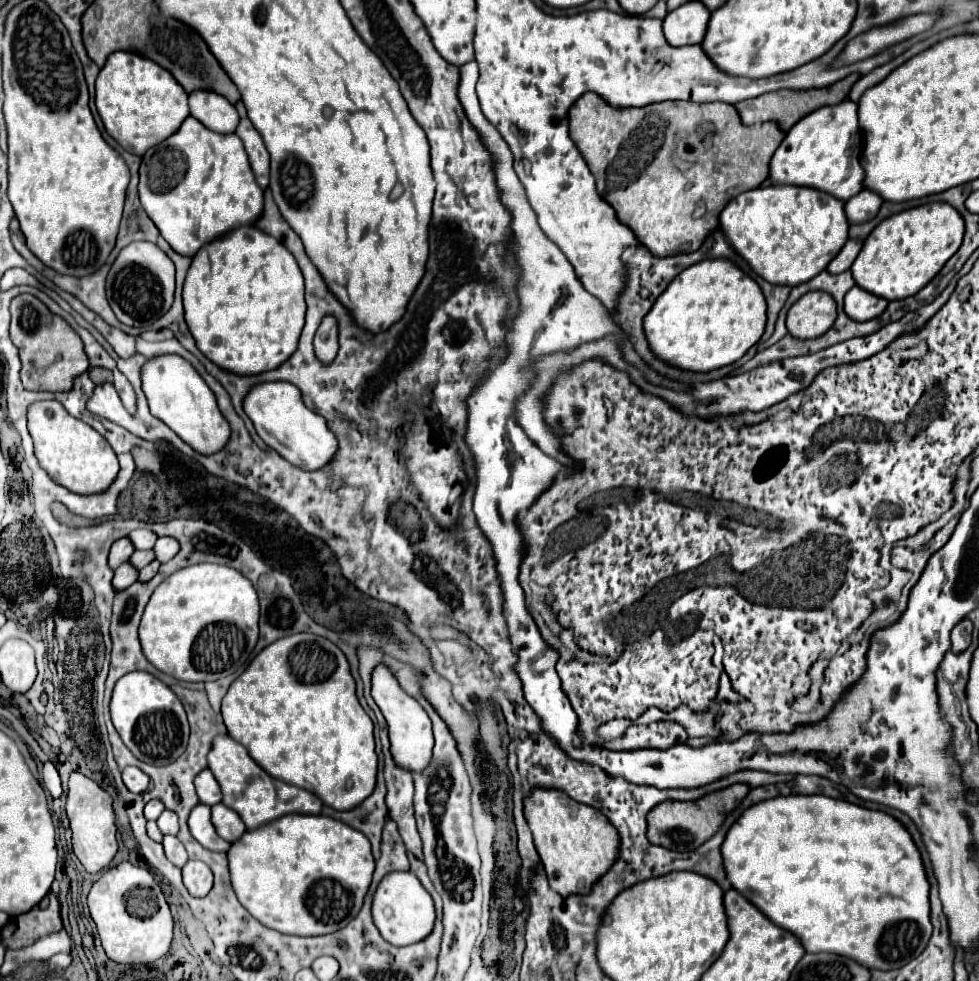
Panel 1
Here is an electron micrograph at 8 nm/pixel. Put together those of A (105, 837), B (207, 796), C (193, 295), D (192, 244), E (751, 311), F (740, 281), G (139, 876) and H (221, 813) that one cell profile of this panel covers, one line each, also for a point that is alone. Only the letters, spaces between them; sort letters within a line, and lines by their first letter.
A
B
C
D
E F
G
H

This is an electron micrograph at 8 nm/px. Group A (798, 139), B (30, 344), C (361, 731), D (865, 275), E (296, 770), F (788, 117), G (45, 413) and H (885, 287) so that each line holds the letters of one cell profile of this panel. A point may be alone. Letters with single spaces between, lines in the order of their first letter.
A
B
C E
D H
F
G

